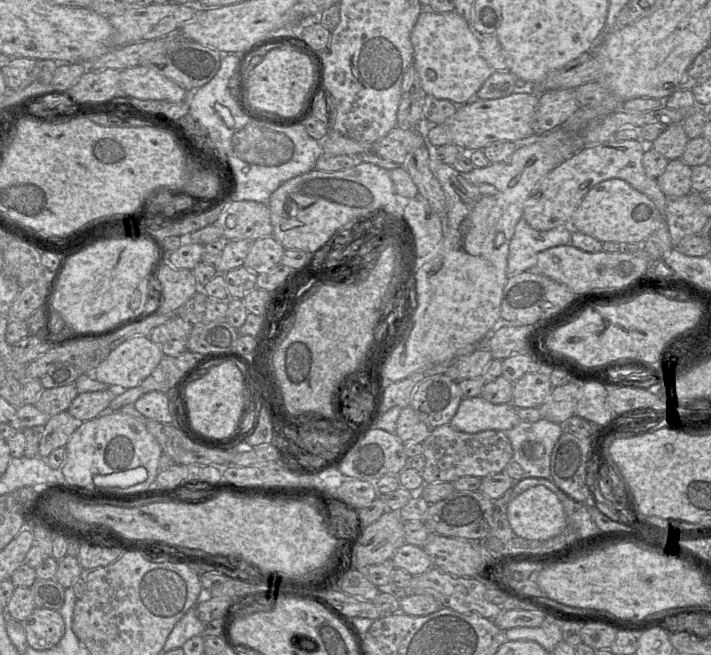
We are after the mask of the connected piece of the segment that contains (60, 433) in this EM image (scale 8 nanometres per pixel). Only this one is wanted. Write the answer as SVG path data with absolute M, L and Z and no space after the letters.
M68 411L51 416L44 426L38 447L38 456L44 459L59 447L65 447L69 438L82 424Z

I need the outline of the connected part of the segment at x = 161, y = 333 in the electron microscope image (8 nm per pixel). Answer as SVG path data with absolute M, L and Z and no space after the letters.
M177 316L154 328L149 338L156 343L164 355L179 356L187 351L187 342L193 325Z

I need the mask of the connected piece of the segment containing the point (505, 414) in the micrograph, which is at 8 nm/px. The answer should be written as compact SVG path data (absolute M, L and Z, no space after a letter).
M480 395L463 398L449 425L466 433L508 431L520 422L517 409L512 403L493 404Z

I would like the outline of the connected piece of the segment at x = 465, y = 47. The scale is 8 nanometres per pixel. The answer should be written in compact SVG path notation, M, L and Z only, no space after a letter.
M423 9L412 31L413 65L427 96L447 99L457 106L475 98L477 91L495 72L480 52L480 37L456 11L436 13Z

